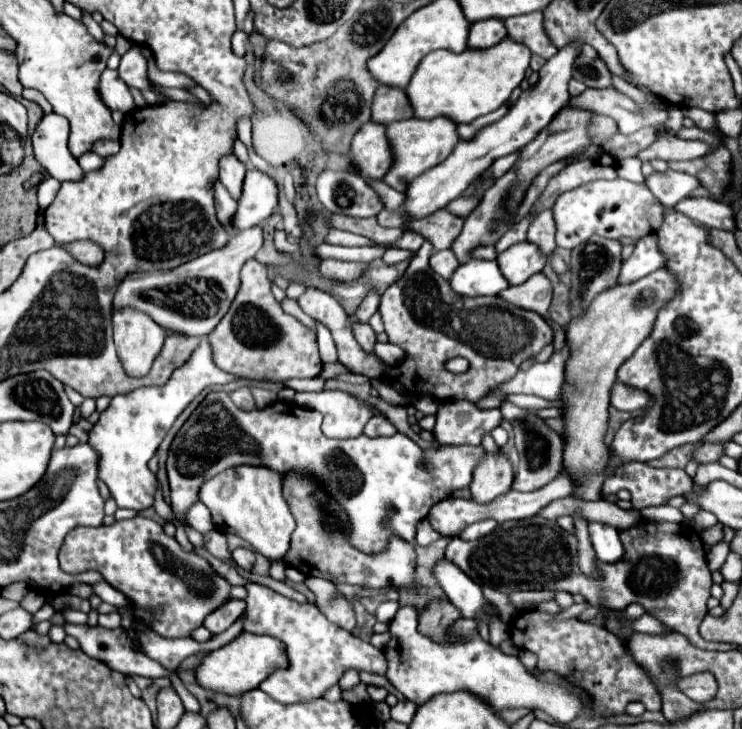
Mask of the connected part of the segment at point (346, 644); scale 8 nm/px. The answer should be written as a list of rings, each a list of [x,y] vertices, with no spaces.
[[[248,583],[248,597],[246,597],[246,611],[242,621],[244,633],[254,635],[270,635],[284,643],[284,651],[288,657],[286,669],[278,669],[272,673],[260,689],[268,693],[272,699],[280,703],[296,703],[296,701],[314,701],[316,697],[324,697],[324,693],[336,685],[344,671],[368,671],[376,675],[386,673],[386,659],[380,649],[372,647],[368,641],[340,629],[338,625],[330,623],[316,605],[310,603],[296,603],[270,587]]]

